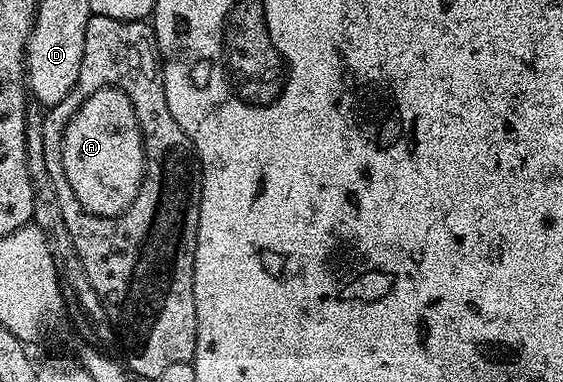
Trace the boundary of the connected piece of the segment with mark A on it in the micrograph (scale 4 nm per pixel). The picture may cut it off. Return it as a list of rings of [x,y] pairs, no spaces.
[[[87,92],[72,106],[63,127],[65,132],[58,142],[61,155],[57,164],[60,174],[63,174],[63,182],[66,182],[67,190],[70,191],[72,201],[79,206],[80,213],[101,220],[109,216],[107,212],[121,210],[133,198],[141,174],[141,146],[137,122],[133,120],[133,112],[127,101],[117,92]]]

